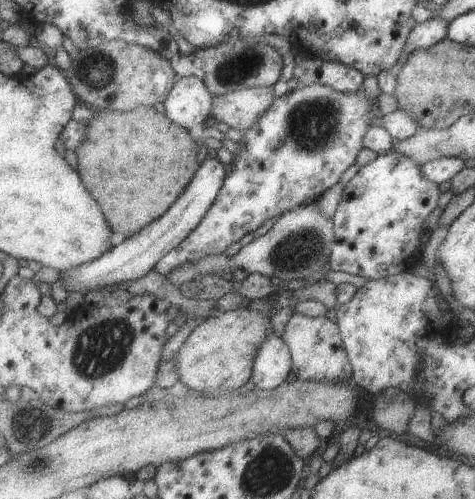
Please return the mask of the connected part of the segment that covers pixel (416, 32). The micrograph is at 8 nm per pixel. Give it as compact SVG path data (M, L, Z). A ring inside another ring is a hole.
M431 18L416 24L407 34L407 40L403 44L403 50L401 50L401 58L403 59L408 54L411 54L413 50L419 50L419 48L431 48L436 42L445 39L447 34L448 22L443 22L439 18Z

